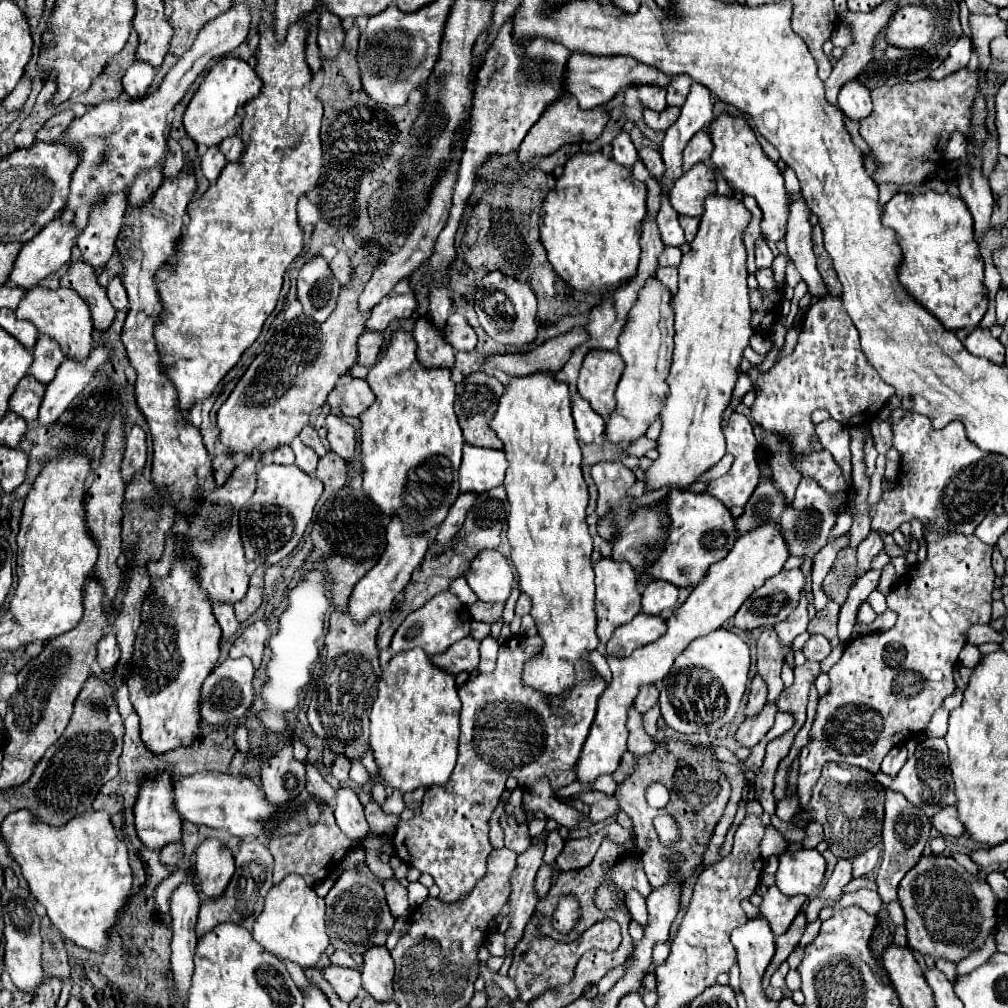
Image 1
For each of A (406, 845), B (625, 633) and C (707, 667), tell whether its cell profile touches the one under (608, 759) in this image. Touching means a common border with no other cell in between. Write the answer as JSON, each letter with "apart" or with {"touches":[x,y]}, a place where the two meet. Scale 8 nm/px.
{"A":{"touches":[588,731]},"B":{"touches":[645,644]},"C":{"touches":[684,649]}}

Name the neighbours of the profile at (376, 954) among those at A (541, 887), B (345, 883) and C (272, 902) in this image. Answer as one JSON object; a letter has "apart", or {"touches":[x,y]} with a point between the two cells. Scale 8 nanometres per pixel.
{"A":"apart","B":{"touches":[372,945]},"C":"apart"}

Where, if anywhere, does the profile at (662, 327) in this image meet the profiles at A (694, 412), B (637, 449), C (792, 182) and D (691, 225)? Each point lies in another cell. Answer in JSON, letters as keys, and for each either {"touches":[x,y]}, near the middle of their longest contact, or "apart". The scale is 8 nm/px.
{"A":{"touches":[671,357]},"B":{"touches":[633,440]},"C":"apart","D":"apart"}

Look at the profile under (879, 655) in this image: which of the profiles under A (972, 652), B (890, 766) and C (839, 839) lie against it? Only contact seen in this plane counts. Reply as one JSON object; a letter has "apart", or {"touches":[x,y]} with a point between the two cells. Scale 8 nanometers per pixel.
{"A":{"touches":[960,653]},"B":{"touches":[890,749]},"C":{"touches":[836,762]}}

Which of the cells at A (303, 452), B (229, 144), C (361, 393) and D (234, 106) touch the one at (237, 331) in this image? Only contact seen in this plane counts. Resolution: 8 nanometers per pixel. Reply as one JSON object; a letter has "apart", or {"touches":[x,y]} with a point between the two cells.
{"A":"apart","B":{"touches":[242,150]},"C":"apart","D":{"touches":[252,99]}}

